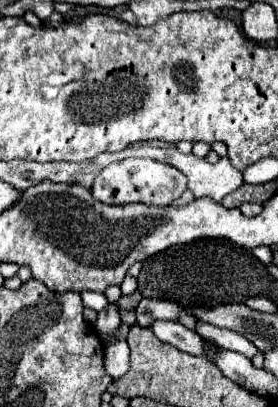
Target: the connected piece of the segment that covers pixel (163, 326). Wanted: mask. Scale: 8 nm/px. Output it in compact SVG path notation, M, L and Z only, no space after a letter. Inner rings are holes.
M160 319L160 321L156 321L156 323L150 325L150 331L160 341L164 341L164 343L168 343L168 345L184 351L184 353L204 357L204 343L206 341L196 331L184 327L178 321L162 321Z

